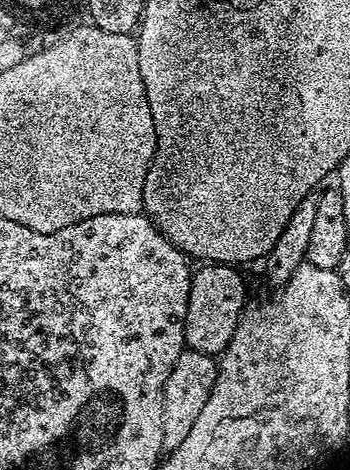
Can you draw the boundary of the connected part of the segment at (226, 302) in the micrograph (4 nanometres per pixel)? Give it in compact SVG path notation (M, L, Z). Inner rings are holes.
M211 263L193 272L190 276L188 313L186 314L186 347L205 355L221 356L222 350L232 341L236 325L248 306L246 283L237 266L228 263Z

